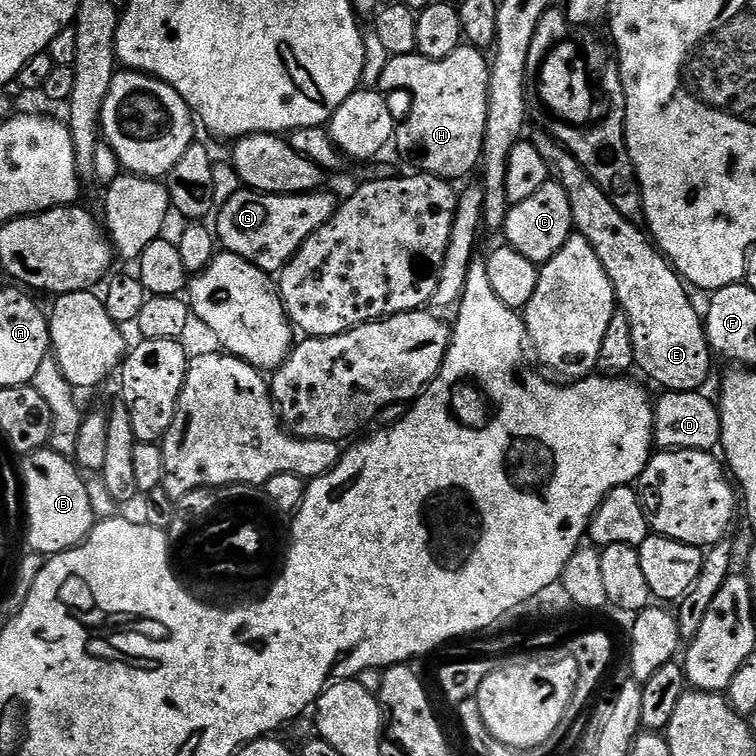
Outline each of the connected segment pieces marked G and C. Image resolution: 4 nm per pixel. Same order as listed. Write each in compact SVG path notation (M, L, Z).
M241 190L215 213L214 235L225 252L238 254L246 262L269 274L278 274L290 258L336 212L338 200L328 190L317 190L293 196L271 196L265 192Z
M550 178L546 186L541 186L526 202L518 202L509 207L505 216L502 236L505 236L507 247L518 250L518 254L530 258L538 266L544 265L574 235L574 225L570 214L570 198L566 190L555 178Z

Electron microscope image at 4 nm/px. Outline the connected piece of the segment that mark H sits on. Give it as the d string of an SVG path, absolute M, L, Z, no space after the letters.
M461 46L441 60L427 60L425 56L393 56L385 59L380 72L379 87L385 93L409 92L412 95L412 109L405 120L399 121L394 137L395 147L400 147L404 156L413 156L421 164L423 171L430 176L441 176L443 180L456 182L459 176L468 176L477 171L483 154L486 134L489 61L479 48Z

